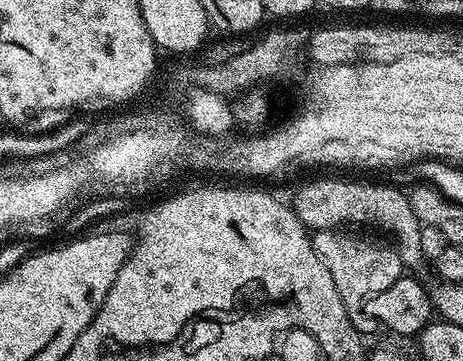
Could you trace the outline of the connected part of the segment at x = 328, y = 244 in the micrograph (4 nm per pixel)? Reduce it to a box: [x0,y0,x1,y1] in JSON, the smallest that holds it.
[311,229,402,337]

